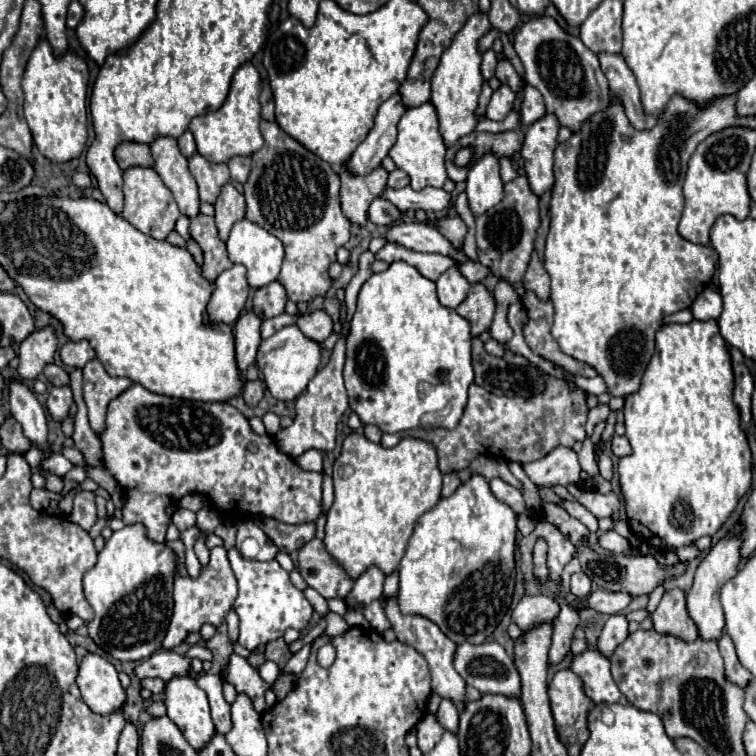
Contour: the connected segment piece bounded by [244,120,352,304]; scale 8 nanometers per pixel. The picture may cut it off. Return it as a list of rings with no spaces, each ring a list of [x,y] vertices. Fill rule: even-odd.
[[[262,120],[260,132],[264,136],[264,146],[252,154],[252,172],[250,178],[244,184],[244,196],[246,196],[246,218],[260,224],[268,232],[272,232],[276,238],[284,244],[284,262],[280,270],[280,284],[286,288],[288,298],[292,302],[310,302],[318,296],[326,296],[328,288],[332,286],[332,278],[328,276],[328,266],[336,262],[336,250],[344,246],[350,238],[352,222],[344,216],[340,210],[340,178],[332,170],[332,166],[324,160],[320,160],[316,154],[312,154],[308,148],[304,148],[298,140],[288,136],[276,122]]]

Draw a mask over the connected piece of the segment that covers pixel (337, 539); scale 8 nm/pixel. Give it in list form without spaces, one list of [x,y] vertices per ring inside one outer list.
[[[350,432],[344,438],[342,452],[334,462],[334,504],[328,510],[326,522],[326,538],[324,544],[328,552],[344,566],[344,570],[358,578],[368,566],[376,564],[384,574],[390,574],[398,568],[408,540],[412,536],[412,528],[416,520],[440,500],[442,490],[442,472],[438,468],[438,454],[432,442],[420,438],[404,438],[394,448],[384,448],[376,442],[370,442],[364,434]]]

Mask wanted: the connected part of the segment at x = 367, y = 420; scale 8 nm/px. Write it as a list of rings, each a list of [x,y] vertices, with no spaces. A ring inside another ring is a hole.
[[[392,262],[388,266],[388,270],[372,274],[360,288],[358,294],[358,302],[356,302],[356,312],[354,318],[350,322],[350,334],[346,338],[346,364],[344,364],[344,384],[348,390],[348,398],[350,398],[350,408],[360,416],[360,420],[364,424],[376,424],[382,432],[402,432],[402,430],[412,430],[412,428],[454,428],[464,412],[466,406],[466,398],[468,398],[468,386],[474,382],[474,372],[472,372],[472,358],[470,358],[470,350],[472,350],[472,334],[470,334],[470,324],[464,316],[460,316],[456,310],[452,308],[444,308],[438,300],[438,292],[436,292],[436,282],[424,278],[414,266],[410,266],[408,262]]]

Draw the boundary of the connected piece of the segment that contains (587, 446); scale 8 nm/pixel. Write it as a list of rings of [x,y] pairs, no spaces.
[[[586,438],[582,442],[582,450],[578,452],[578,460],[580,460],[580,466],[584,472],[588,472],[590,478],[594,478],[598,474],[598,462],[594,458],[594,444],[592,444],[592,438]]]

